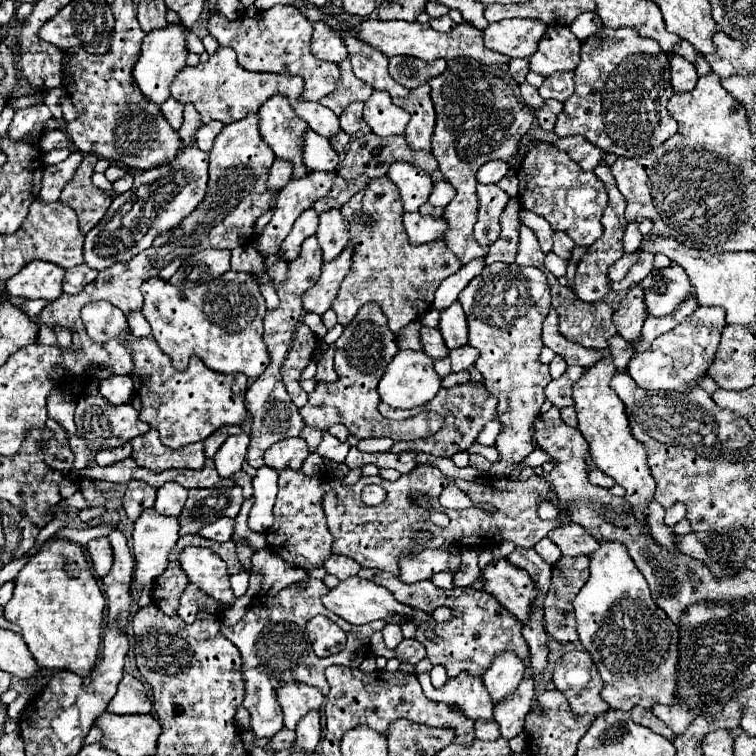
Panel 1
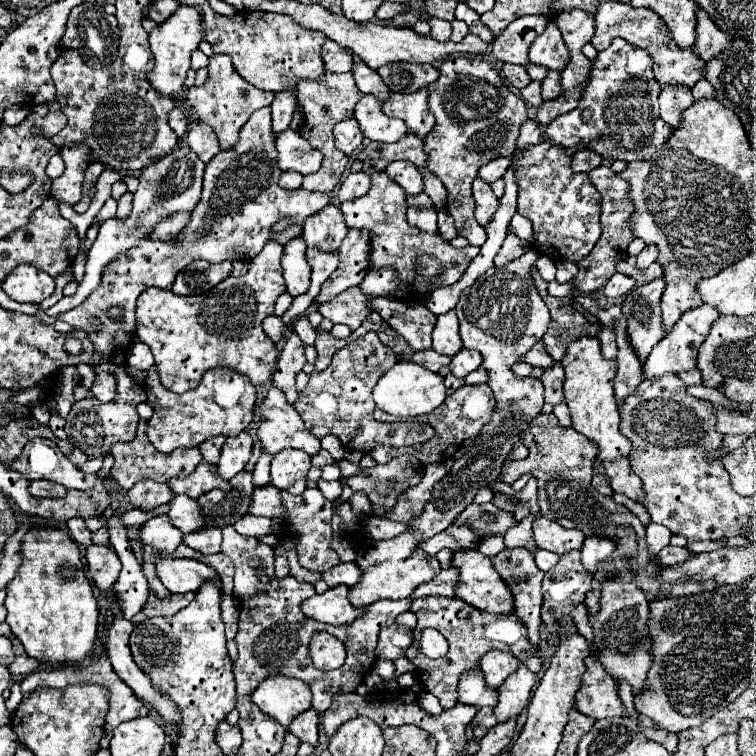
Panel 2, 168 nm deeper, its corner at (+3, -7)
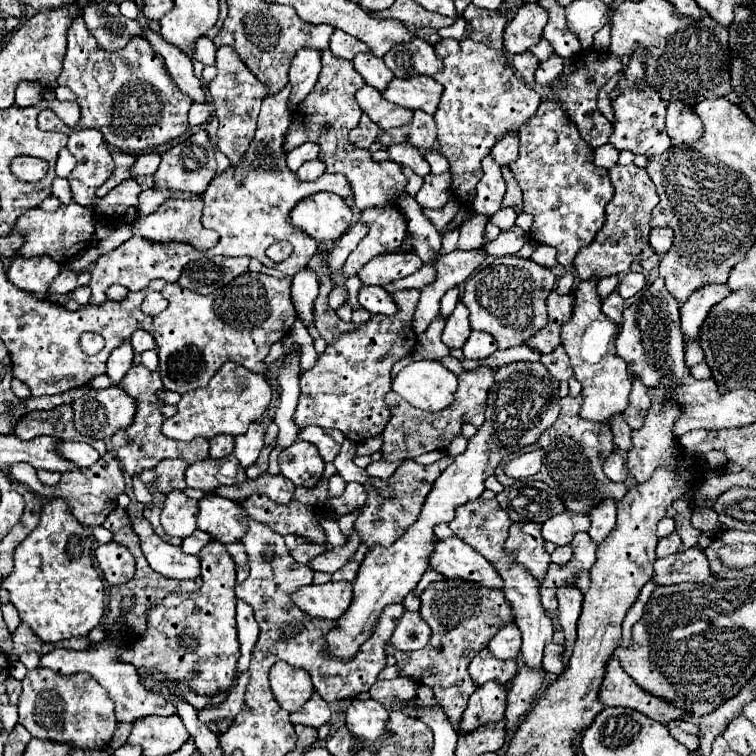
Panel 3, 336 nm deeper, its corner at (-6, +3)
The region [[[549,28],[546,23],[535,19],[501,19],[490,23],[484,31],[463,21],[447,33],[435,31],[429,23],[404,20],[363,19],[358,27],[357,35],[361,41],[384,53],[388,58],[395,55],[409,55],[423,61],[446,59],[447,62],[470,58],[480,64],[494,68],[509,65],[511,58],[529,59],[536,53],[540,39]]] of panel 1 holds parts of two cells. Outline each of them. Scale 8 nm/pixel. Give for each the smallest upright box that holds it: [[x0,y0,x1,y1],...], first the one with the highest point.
[[357,18,511,68],[483,19,547,60]]

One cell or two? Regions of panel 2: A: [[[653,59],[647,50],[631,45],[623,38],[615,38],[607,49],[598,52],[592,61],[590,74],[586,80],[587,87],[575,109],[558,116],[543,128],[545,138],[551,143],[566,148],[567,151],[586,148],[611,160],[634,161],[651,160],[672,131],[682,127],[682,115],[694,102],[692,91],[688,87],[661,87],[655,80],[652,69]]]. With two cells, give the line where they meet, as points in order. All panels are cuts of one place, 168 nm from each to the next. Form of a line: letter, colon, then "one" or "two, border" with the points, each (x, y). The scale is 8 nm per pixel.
A: two, border (662, 87), (657, 98), (659, 115), (672, 130)

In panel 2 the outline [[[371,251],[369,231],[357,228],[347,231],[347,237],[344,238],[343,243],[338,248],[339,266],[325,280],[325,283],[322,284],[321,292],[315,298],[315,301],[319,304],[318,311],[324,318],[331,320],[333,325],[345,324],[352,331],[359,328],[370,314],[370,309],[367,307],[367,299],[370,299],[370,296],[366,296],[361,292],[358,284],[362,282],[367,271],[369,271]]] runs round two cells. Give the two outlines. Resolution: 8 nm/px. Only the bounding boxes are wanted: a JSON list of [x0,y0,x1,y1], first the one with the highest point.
[[315,229,371,305],[318,286,370,331]]

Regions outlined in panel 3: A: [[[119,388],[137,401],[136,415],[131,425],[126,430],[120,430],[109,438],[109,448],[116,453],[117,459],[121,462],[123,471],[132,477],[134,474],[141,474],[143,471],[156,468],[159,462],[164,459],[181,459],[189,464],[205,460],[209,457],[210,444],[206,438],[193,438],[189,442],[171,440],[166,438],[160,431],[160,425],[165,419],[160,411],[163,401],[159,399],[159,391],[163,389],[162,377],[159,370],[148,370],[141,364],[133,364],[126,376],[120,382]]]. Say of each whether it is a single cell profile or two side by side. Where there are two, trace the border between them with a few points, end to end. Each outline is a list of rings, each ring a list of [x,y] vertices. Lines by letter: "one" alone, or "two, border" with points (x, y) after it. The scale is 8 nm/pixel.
A: one

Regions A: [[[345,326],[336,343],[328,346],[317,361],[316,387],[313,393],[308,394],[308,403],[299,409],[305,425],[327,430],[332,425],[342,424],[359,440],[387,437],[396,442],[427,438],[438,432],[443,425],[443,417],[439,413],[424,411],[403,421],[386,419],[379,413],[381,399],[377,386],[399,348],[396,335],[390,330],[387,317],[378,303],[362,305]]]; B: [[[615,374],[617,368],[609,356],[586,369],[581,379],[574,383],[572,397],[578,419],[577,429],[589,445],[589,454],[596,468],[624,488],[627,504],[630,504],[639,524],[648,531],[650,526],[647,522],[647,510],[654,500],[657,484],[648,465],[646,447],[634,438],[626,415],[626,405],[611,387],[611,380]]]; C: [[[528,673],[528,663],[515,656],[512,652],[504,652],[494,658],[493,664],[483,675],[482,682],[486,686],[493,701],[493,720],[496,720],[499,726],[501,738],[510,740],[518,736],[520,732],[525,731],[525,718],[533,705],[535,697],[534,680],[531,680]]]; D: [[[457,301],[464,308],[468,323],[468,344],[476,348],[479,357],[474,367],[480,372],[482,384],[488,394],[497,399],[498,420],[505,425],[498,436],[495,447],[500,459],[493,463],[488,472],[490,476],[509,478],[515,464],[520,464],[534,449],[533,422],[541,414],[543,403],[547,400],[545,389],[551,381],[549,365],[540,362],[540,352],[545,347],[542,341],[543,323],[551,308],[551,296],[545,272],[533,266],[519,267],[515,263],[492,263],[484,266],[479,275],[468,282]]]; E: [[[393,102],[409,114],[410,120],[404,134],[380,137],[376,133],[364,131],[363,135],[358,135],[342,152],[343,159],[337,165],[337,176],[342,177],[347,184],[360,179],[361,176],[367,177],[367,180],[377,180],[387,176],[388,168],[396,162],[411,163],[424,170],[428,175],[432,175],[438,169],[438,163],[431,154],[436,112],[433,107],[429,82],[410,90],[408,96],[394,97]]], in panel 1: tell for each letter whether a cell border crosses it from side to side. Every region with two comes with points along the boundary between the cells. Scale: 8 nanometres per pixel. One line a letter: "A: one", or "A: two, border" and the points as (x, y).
A: two, border (333, 345), (334, 354), (332, 362), (336, 377), (330, 382), (316, 384)
B: one
C: two, border (526, 675), (507, 699), (495, 704)
D: one
E: two, border (402, 136), (410, 148), (415, 151), (430, 153)

